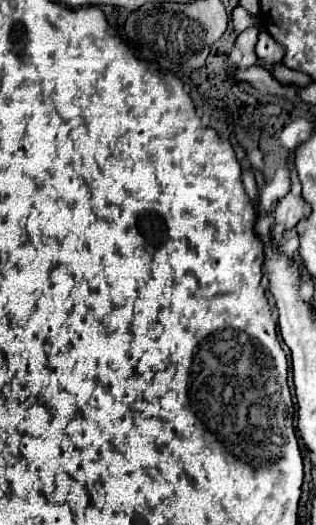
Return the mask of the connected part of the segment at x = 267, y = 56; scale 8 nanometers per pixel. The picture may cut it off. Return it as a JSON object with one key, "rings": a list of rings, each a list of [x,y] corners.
{"rings":[[[262,31],[260,37],[258,37],[258,43],[256,43],[256,55],[264,61],[264,65],[272,65],[272,63],[280,63],[284,53],[282,53],[282,47],[270,37],[270,33]]]}

